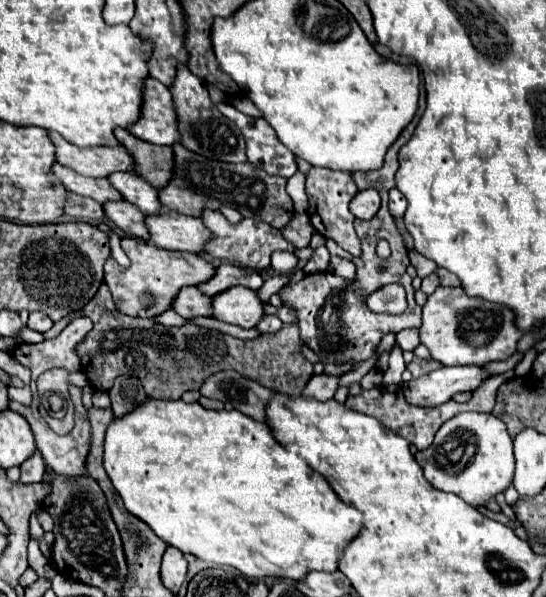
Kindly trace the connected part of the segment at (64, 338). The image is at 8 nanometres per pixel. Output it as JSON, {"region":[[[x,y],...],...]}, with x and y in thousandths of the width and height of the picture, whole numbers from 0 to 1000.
{"region":[[[148,529],[130,536],[126,546],[104,566],[82,570],[75,576],[38,580],[38,610],[57,620],[60,640],[71,630],[71,613],[119,613],[130,623],[141,620],[134,616],[134,613],[148,613],[141,596],[141,576],[152,573],[167,546],[170,539]]]}

